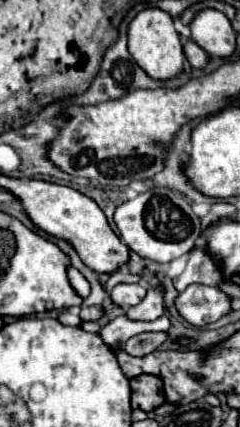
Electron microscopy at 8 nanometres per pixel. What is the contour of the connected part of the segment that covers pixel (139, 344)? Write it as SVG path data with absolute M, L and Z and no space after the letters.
M141 332L127 340L127 354L145 356L155 352L167 340L165 332Z

